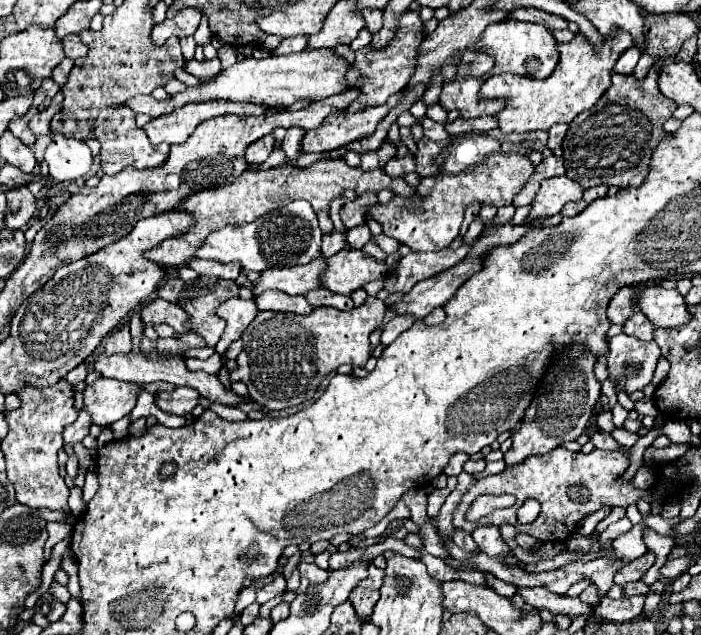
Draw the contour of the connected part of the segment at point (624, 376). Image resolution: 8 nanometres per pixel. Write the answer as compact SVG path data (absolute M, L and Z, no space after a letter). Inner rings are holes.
M616 335L610 339L610 355L608 355L608 377L616 381L618 389L624 389L628 395L634 391L642 391L654 375L656 369L656 361L660 357L660 347L656 345L656 341L644 343L636 337L630 335Z

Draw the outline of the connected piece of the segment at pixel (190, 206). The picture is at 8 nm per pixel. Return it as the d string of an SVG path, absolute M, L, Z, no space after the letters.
M340 159L320 161L320 163L314 163L306 169L294 169L294 167L274 167L268 171L246 169L230 185L200 191L198 195L190 195L182 203L182 209L196 215L196 219L198 219L196 227L180 237L172 237L172 239L162 241L154 249L150 249L146 253L146 257L152 261L158 261L164 267L182 267L190 261L190 257L194 257L194 251L198 251L204 245L204 239L220 227L226 227L226 225L240 227L244 223L252 223L254 219L258 219L260 215L266 215L272 209L286 207L294 199L306 199L312 205L314 213L322 213L322 211L330 213L332 199L342 197L346 189L352 189L356 195L366 193L366 191L378 195L382 189L390 189L394 195L400 195L404 199L414 199L418 195L416 189L412 185L408 185L402 177L392 179L382 169L376 169L376 171L354 169L354 167L348 167Z

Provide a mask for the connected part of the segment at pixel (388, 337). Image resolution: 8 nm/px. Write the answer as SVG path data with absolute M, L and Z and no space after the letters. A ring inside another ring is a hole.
M402 313L402 315L396 315L392 321L388 321L386 323L386 327L384 327L384 331L382 331L382 343L384 345L390 345L402 331L406 331L406 329L410 329L412 325L416 323L416 319L412 317L412 315L406 315L406 313Z

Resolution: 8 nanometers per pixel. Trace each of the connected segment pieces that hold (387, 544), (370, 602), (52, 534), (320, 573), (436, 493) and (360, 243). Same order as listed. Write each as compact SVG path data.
M390 537L390 539L380 541L380 543L374 543L374 545L370 545L370 547L356 547L356 549L344 551L344 553L340 553L340 551L334 553L334 555L330 557L330 567L328 567L328 571L344 569L344 567L352 565L354 561L362 561L362 557L370 557L370 559L374 559L376 555L386 553L386 551L392 551L392 549L394 549L396 553L404 555L404 557L412 557L412 553L416 553L416 549L408 547L404 541Z
M370 563L368 575L374 575L374 577L362 579L352 589L352 595L350 595L350 601L362 619L368 619L368 615L372 615L372 607L376 605L376 601L380 597L380 585L384 579L384 569L378 569L374 563Z
M47 522L48 539L44 546L44 558L50 559L51 550L55 544L72 535L73 527L64 522Z
M302 561L298 565L298 571L300 571L300 577L306 577L310 581L310 585L320 585L320 583L324 583L328 579L328 571L326 569L320 569L314 563Z
M434 487L434 489L432 489L432 493L428 495L428 515L430 515L432 519L436 519L436 515L438 515L440 507L442 507L442 503L446 501L446 497L448 497L448 495L450 495L450 489L448 489L448 487L444 487L444 489Z
M358 225L348 231L348 243L352 249L362 249L370 241L370 229L368 225Z

